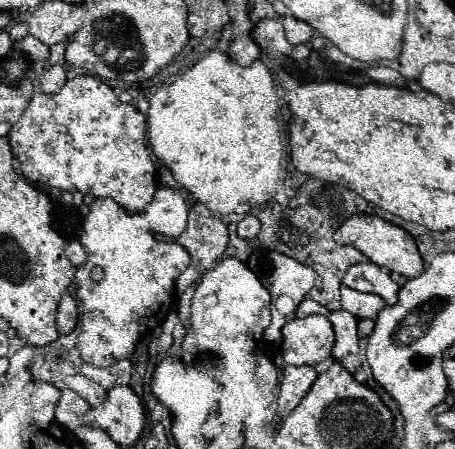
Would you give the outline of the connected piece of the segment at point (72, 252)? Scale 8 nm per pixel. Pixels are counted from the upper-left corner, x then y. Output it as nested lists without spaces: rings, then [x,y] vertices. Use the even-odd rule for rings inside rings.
[[[73,240],[73,242],[67,242],[67,246],[65,246],[65,256],[79,268],[79,266],[83,266],[85,264],[85,258],[87,258],[87,254],[85,254],[85,248],[81,246],[81,242],[79,240]]]

